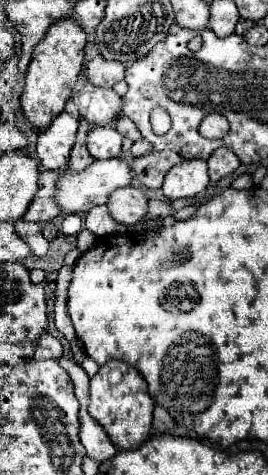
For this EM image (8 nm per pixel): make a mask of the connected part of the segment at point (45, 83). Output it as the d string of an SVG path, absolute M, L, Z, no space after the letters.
M64 18L50 24L46 36L34 48L24 78L22 108L26 118L38 128L38 134L54 120L54 116L58 116L64 110L66 100L76 90L76 82L84 66L84 48L88 44L88 38L90 36L84 32L84 28L80 28L76 20Z

